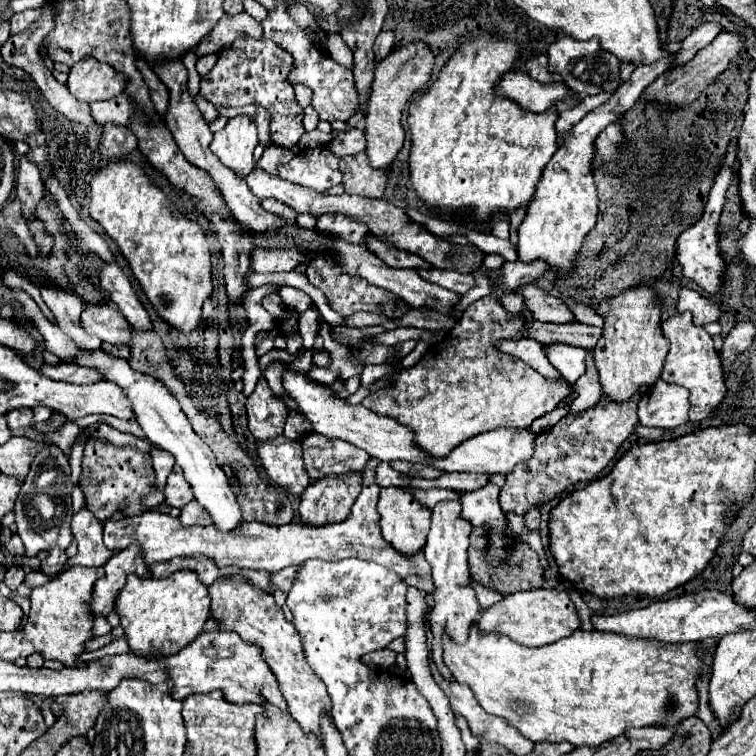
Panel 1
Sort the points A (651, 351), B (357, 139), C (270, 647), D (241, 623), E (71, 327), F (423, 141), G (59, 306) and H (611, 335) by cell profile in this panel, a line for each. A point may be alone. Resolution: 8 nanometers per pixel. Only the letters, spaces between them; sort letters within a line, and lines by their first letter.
A H
B
C D
E G
F

